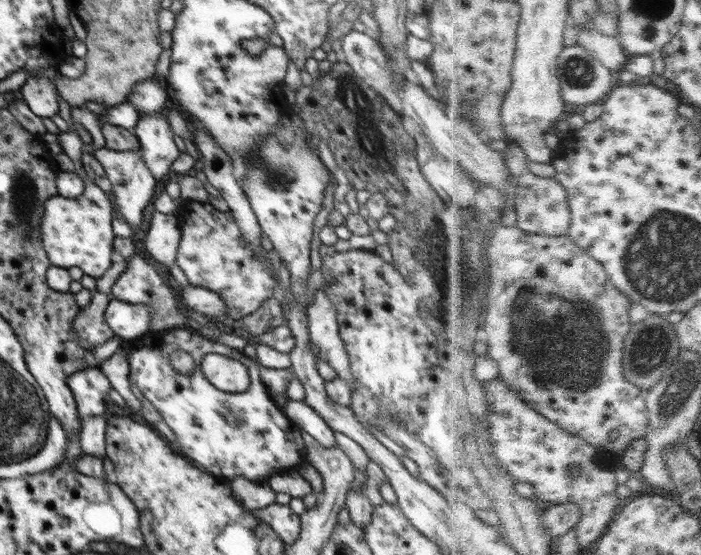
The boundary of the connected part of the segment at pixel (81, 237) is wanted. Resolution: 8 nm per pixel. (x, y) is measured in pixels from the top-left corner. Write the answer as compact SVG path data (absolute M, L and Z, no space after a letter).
M61 132L58 134L58 143L74 163L75 173L84 182L85 190L82 196L78 196L76 199L57 195L44 204L41 243L51 266L66 270L72 267L80 268L84 275L97 279L112 266L111 256L114 252L113 240L115 237L112 220L116 208L111 205L107 194L88 178L84 170L81 161L84 143L80 134Z

